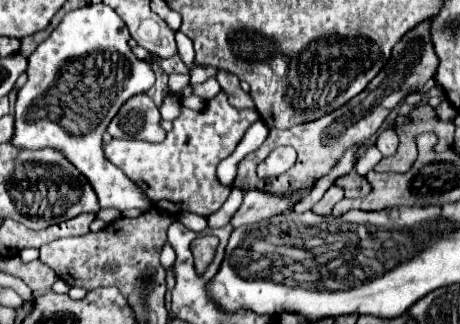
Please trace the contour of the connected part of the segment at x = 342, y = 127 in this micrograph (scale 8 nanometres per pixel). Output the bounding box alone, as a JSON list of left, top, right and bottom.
[234,22,438,196]

